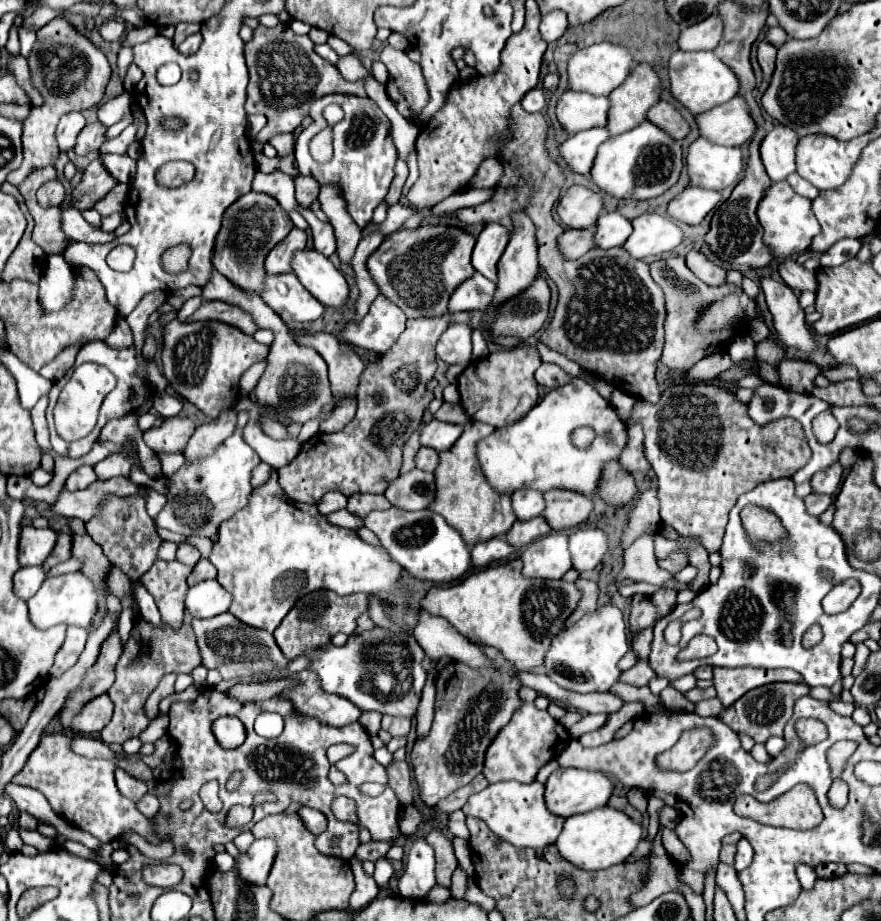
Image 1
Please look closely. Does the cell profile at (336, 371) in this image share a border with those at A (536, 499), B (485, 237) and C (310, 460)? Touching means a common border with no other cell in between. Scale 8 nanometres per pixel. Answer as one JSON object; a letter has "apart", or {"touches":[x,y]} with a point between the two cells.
{"A":"apart","B":"apart","C":{"touches":[360,381]}}

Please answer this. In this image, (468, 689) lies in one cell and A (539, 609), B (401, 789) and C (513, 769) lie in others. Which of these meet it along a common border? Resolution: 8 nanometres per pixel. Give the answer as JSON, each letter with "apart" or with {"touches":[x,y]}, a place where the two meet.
{"A":{"touches":[501,654]},"B":{"touches":[412,776]},"C":{"touches":[502,728]}}

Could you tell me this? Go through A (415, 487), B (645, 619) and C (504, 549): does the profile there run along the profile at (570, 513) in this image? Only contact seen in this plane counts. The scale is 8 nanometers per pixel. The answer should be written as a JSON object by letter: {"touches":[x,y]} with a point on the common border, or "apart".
{"A":"apart","B":"apart","C":"apart"}

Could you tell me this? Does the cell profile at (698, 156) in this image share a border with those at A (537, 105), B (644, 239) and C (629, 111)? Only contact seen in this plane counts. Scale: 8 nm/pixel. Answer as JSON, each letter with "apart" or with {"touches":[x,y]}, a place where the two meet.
{"A":"apart","B":"apart","C":"apart"}

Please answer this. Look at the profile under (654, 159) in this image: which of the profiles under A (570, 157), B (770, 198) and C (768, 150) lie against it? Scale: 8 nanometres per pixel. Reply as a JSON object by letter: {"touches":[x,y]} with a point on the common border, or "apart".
{"A":{"touches":[596,155]},"B":"apart","C":"apart"}

